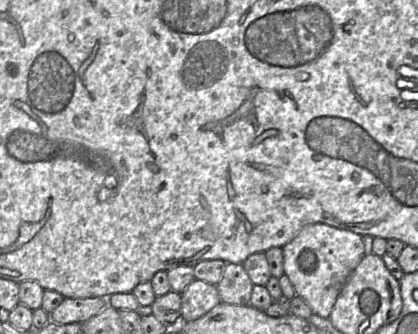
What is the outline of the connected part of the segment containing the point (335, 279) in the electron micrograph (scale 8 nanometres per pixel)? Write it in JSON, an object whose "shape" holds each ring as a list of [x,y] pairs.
{"shape":[[[324,223],[304,226],[290,242],[283,247],[284,273],[291,281],[296,295],[304,299],[313,314],[328,318],[343,286],[365,256],[362,236]]]}

